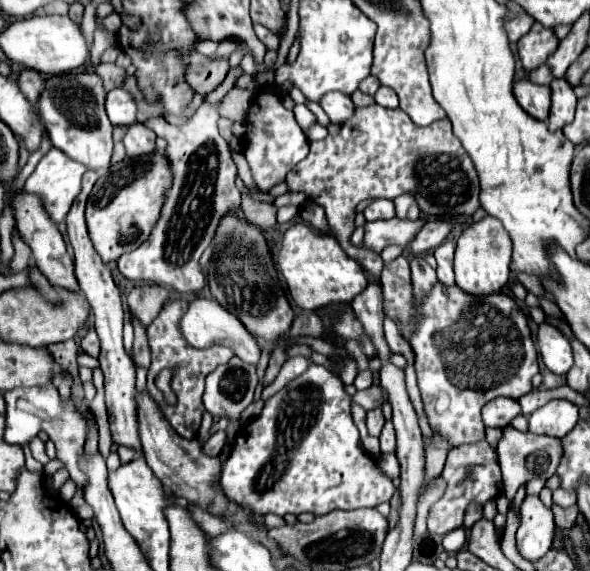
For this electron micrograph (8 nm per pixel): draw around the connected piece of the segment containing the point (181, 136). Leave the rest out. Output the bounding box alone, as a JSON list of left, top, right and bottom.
[117,67,245,293]

